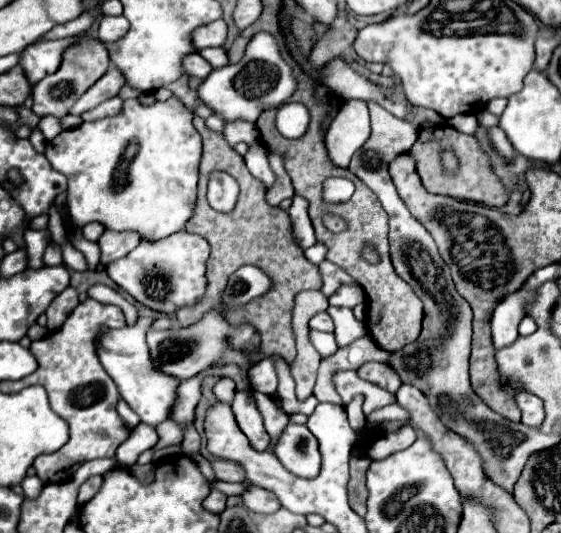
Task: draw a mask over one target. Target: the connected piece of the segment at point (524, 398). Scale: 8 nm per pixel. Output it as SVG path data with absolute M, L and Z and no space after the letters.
M515 390L515 402L521 410L521 422L529 428L539 428L543 424L543 418L545 418L545 412L543 412L543 402L525 392L525 390Z

